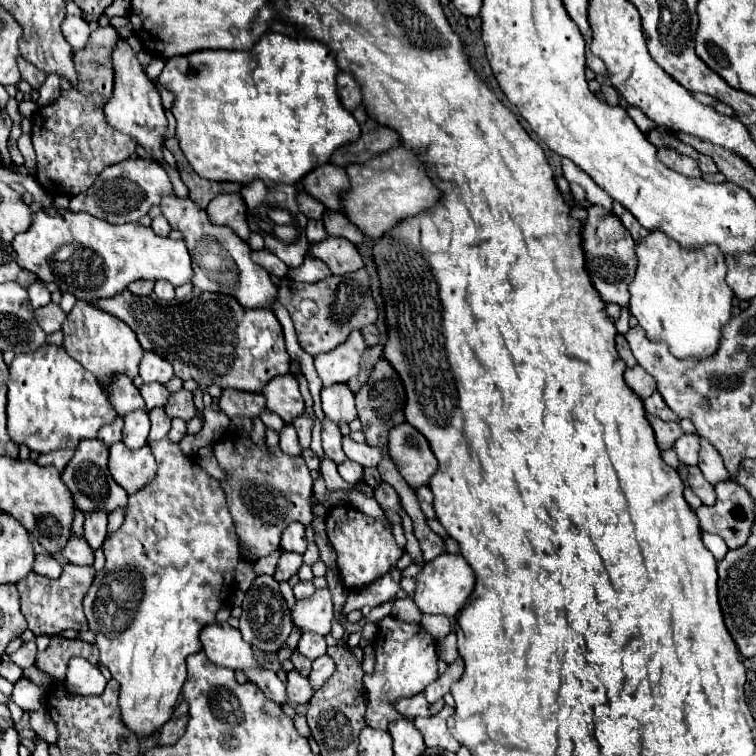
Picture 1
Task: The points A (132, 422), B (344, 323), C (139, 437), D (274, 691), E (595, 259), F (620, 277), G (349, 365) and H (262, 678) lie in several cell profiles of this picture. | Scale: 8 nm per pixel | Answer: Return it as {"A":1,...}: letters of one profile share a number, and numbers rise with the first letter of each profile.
{"A":1,"B":2,"C":1,"D":3,"E":4,"F":4,"G":5,"H":3}

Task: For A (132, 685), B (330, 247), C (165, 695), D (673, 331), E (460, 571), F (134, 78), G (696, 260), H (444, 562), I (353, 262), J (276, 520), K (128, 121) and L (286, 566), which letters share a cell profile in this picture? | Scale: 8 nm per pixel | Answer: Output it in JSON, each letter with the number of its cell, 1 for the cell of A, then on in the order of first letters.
{"A":1,"B":2,"C":1,"D":3,"E":4,"F":5,"G":3,"H":4,"I":2,"J":6,"K":5,"L":7}

